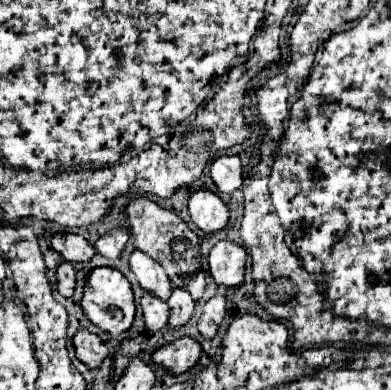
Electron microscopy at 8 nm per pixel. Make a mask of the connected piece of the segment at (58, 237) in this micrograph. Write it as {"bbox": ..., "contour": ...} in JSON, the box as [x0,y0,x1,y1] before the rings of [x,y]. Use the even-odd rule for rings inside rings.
{"bbox":[52,233,96,261],"contour":[[[54,233],[52,235],[52,247],[66,259],[66,261],[88,261],[94,257],[96,249],[76,233]]]}

